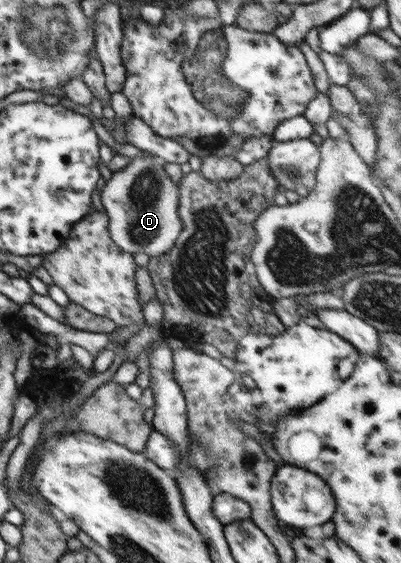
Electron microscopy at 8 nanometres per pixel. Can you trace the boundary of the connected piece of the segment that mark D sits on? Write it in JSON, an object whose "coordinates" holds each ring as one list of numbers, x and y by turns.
{"coordinates":[[147,153,143,158,133,158,121,170,112,173,100,190,105,212,109,217,109,234,113,242,129,254,148,254,156,257,166,253,175,244,183,230,183,223,178,215,179,187,165,170,166,161,155,154]]}

